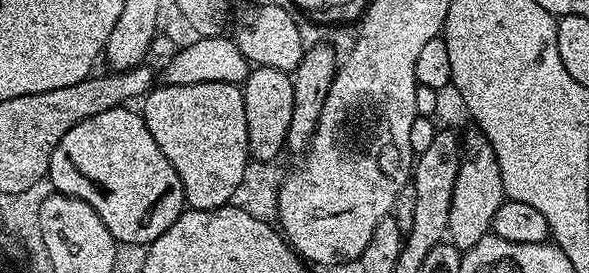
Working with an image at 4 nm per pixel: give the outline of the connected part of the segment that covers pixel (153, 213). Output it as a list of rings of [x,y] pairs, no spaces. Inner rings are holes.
[[[129,106],[108,109],[108,113],[96,113],[80,121],[56,145],[50,162],[48,183],[59,195],[71,195],[96,209],[96,213],[108,225],[108,233],[119,244],[140,243],[149,245],[159,239],[177,221],[184,210],[186,198],[180,177],[172,169],[172,161],[160,153],[156,137],[148,133],[148,125],[141,114]]]

